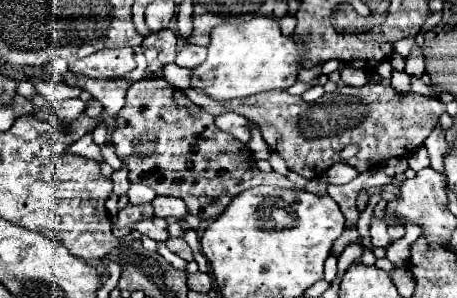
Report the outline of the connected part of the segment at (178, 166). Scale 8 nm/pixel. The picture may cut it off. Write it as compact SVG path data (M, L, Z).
M143 79L129 87L127 91L127 103L119 111L115 121L115 131L111 135L111 143L115 147L117 157L123 161L125 169L129 171L131 183L145 183L153 187L159 195L179 197L185 201L187 211L191 215L197 215L201 219L215 219L225 211L225 207L231 203L235 195L239 195L245 189L251 189L255 185L277 185L277 187L293 187L291 181L279 173L263 173L257 167L253 167L253 155L251 149L235 139L229 133L223 133L215 125L215 117L205 111L205 117L199 117L199 109L191 105L191 101L181 91L181 105L177 107L161 107L161 91L163 83L157 79Z

